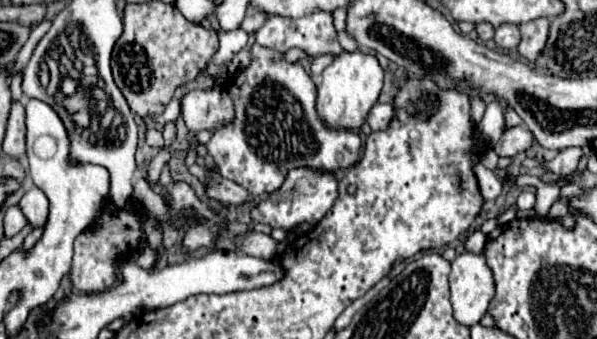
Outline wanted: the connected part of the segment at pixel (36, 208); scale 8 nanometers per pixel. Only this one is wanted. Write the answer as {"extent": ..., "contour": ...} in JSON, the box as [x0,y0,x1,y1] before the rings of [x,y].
{"extent":[19,188,49,228],"contour":[[[29,188],[29,190],[23,194],[23,198],[21,198],[21,202],[19,202],[19,208],[21,208],[21,212],[23,212],[25,218],[27,218],[27,222],[29,222],[33,228],[41,228],[41,226],[45,224],[45,220],[47,220],[49,200],[47,200],[47,196],[45,196],[39,188]]]}

